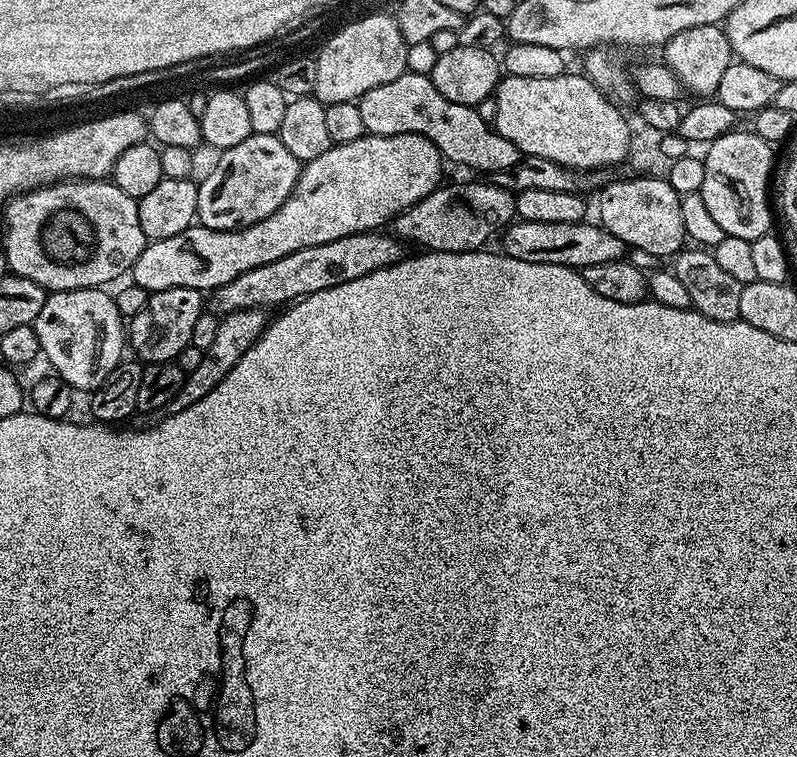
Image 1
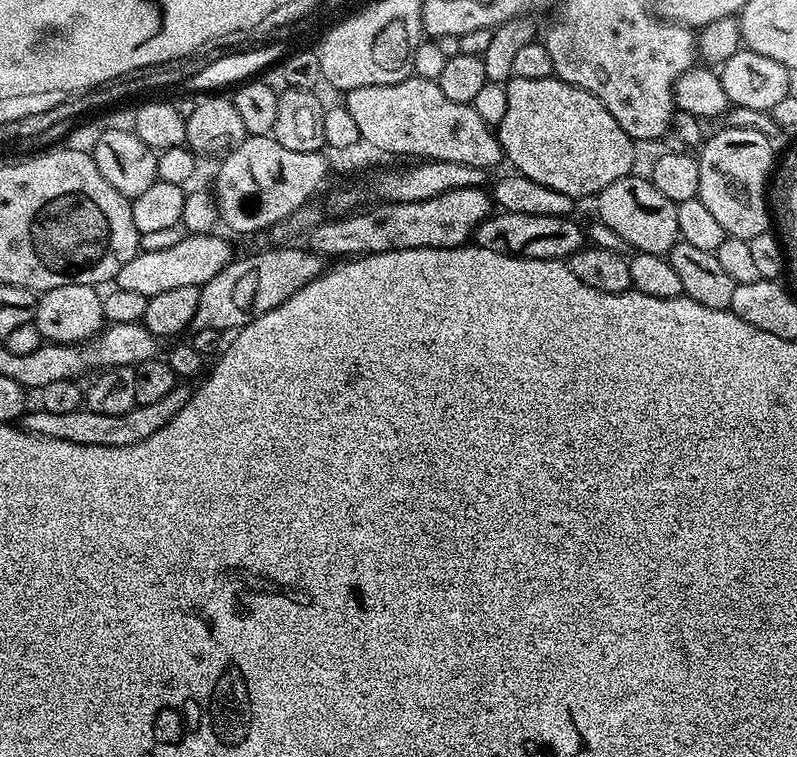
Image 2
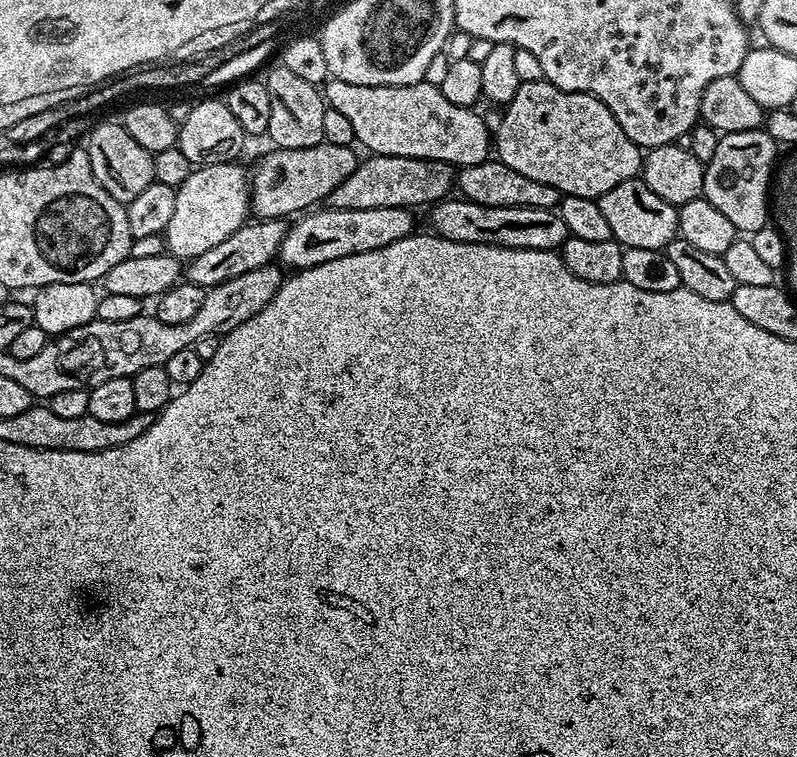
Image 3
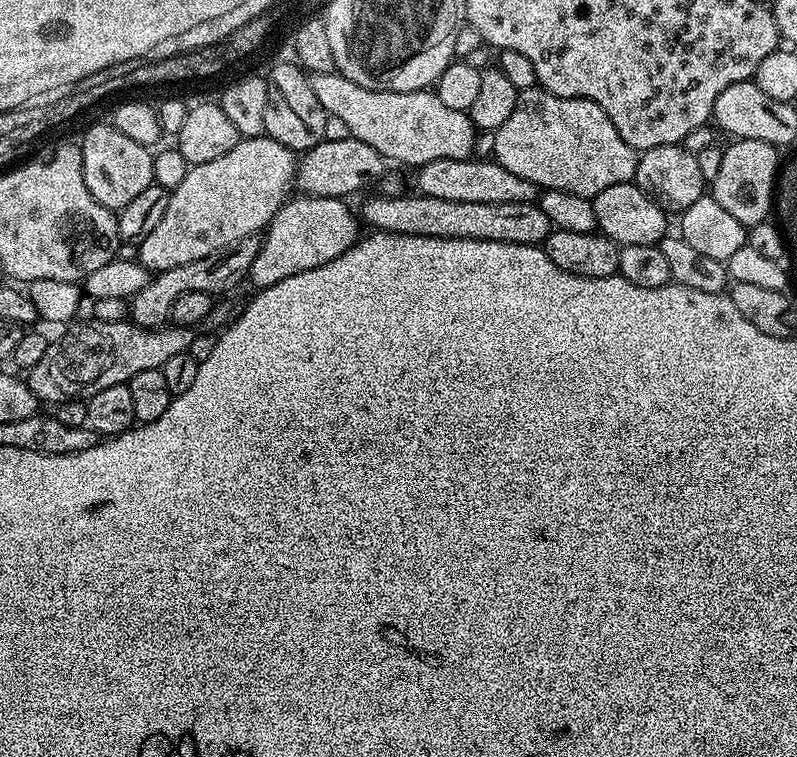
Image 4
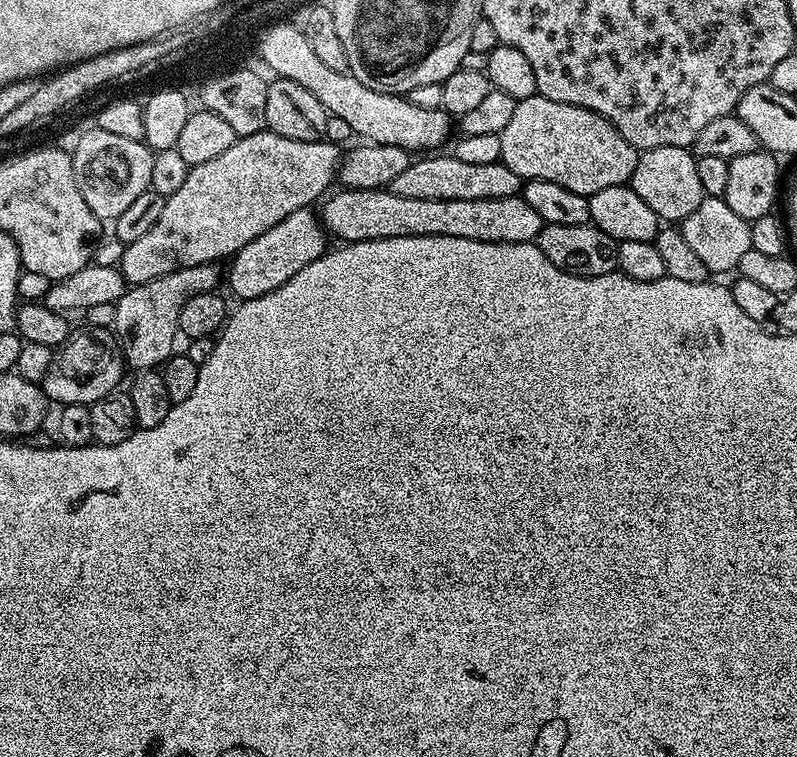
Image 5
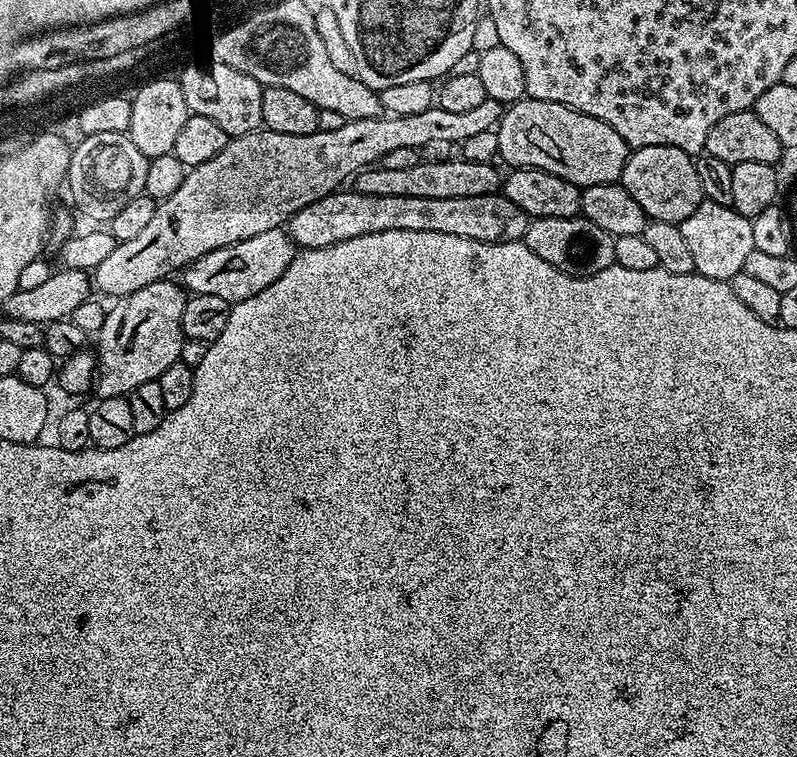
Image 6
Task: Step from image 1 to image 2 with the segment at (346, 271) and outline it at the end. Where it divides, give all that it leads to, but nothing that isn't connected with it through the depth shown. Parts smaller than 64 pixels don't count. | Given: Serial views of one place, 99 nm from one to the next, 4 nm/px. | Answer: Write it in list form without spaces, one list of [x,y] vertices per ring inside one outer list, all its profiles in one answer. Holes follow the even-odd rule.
[[[268,246],[265,252],[256,252],[253,256],[244,256],[234,258],[231,263],[227,264],[210,282],[200,285],[198,294],[198,310],[192,319],[192,328],[200,332],[228,332],[239,330],[254,322],[254,318],[262,318],[266,310],[274,310],[274,306],[282,306],[286,298],[298,294],[302,286],[314,282],[326,271],[325,257],[319,256],[307,246],[301,248],[292,248],[296,246]]]

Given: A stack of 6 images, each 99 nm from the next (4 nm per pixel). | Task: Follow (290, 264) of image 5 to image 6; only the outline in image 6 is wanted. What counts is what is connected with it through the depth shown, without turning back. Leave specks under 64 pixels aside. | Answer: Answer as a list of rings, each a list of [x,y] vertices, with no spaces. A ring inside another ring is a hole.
[[[283,227],[266,230],[266,234],[254,234],[254,238],[222,246],[222,250],[210,250],[210,254],[183,269],[182,284],[189,293],[218,294],[218,298],[226,298],[229,304],[237,304],[266,290],[270,282],[278,282],[278,278],[286,274],[286,266],[290,266],[297,251],[297,244]]]

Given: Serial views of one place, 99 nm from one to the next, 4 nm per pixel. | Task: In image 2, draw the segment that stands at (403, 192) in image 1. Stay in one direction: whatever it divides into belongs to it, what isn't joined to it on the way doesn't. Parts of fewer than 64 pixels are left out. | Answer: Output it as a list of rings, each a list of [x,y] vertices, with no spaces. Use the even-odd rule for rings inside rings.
[[[184,234],[181,240],[173,242],[169,248],[152,248],[136,253],[122,270],[118,270],[115,287],[138,292],[143,296],[162,294],[162,290],[174,290],[174,286],[194,286],[210,282],[218,270],[222,270],[234,259],[232,248],[217,234]]]

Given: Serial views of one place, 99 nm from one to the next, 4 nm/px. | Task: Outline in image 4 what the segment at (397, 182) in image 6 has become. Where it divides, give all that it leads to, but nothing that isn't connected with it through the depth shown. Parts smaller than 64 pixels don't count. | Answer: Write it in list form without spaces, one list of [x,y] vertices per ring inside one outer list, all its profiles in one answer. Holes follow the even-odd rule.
[[[469,158],[434,159],[417,169],[417,191],[421,194],[454,202],[486,202],[487,204],[531,204],[537,199],[538,189],[534,182],[518,178],[506,166],[497,164],[495,159],[476,160]]]

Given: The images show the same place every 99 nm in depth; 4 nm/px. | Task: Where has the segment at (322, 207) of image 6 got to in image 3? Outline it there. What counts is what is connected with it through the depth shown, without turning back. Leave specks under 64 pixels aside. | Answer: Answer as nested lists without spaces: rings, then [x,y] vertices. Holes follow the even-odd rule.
[[[445,198],[430,209],[433,233],[444,240],[463,244],[489,244],[495,248],[556,252],[567,242],[566,222],[559,211],[534,206],[482,206],[463,198]]]

